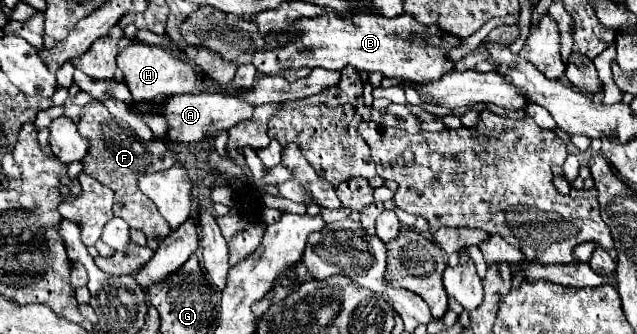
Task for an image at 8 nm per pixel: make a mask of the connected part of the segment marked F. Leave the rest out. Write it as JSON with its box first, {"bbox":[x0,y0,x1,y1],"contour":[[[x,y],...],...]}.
{"bbox":[78,101,176,241],"contour":[[[100,101],[82,107],[78,133],[90,141],[90,151],[86,153],[86,159],[82,159],[84,173],[98,179],[102,185],[114,191],[114,215],[122,217],[130,227],[142,229],[148,239],[156,237],[158,241],[162,241],[166,235],[170,235],[170,227],[166,219],[158,213],[154,203],[138,189],[136,179],[140,173],[172,167],[176,163],[176,153],[160,141],[144,143],[140,137],[128,135],[122,129],[120,121],[114,119]]]}

